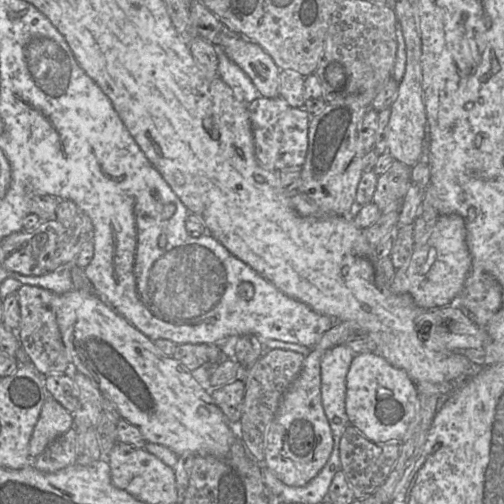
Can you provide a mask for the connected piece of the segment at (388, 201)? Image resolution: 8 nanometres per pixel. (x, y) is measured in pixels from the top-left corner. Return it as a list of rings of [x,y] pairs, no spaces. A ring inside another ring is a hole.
[[[394,160],[391,167],[378,177],[373,203],[380,212],[402,208],[411,183],[412,167]]]

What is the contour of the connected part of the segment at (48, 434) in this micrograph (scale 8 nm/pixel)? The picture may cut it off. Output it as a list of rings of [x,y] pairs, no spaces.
[[[53,396],[46,398],[31,436],[29,445],[31,457],[36,458],[53,440],[72,427],[74,427],[73,414]]]

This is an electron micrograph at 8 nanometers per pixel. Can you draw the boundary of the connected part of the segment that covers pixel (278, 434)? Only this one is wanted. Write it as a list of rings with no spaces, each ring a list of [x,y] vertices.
[[[312,349],[298,377],[291,384],[266,434],[266,466],[285,485],[305,486],[327,463],[333,450],[333,434],[321,399],[321,357],[325,351]]]

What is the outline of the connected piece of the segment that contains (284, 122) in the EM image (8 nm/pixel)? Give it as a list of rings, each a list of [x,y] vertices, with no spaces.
[[[281,97],[255,99],[247,104],[258,164],[266,170],[282,173],[301,171],[308,150],[311,115],[304,108],[294,108]]]

